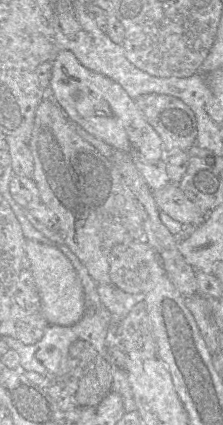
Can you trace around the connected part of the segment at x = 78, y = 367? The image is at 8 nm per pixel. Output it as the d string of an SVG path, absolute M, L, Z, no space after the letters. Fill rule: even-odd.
M84 340L75 341L69 354L70 372L62 380L64 390L74 398L78 407L97 406L111 392L111 364Z

